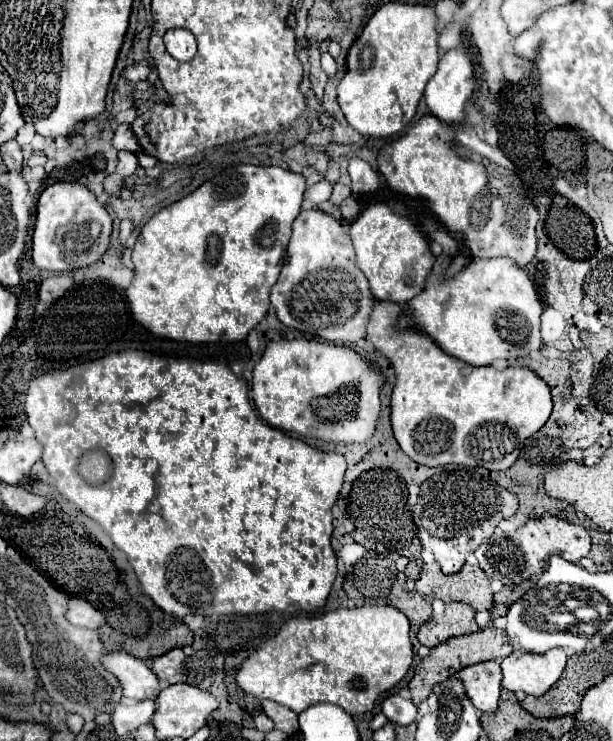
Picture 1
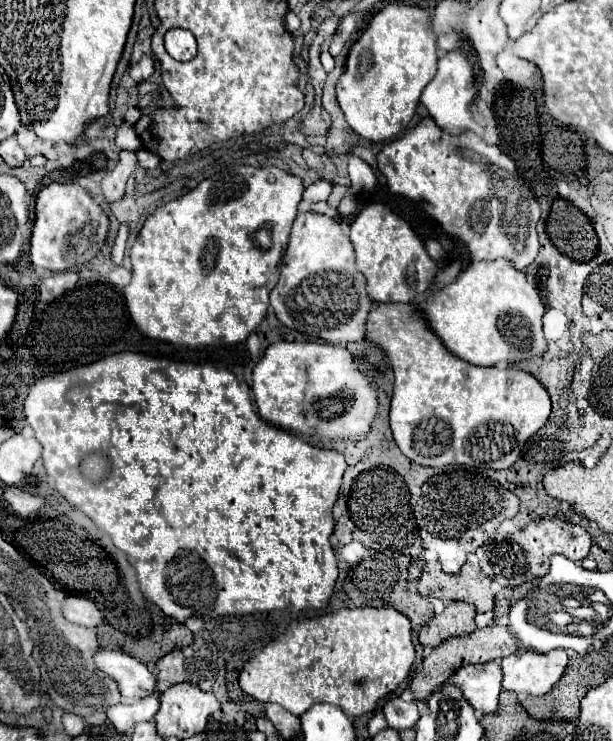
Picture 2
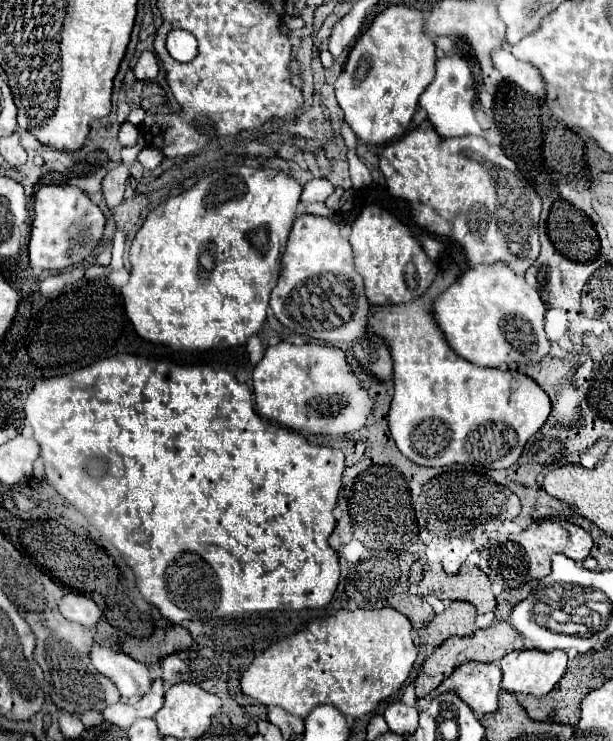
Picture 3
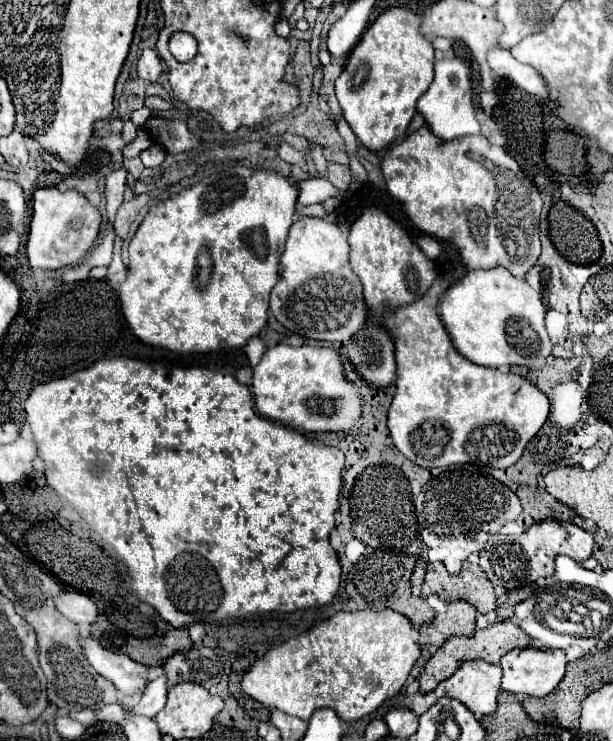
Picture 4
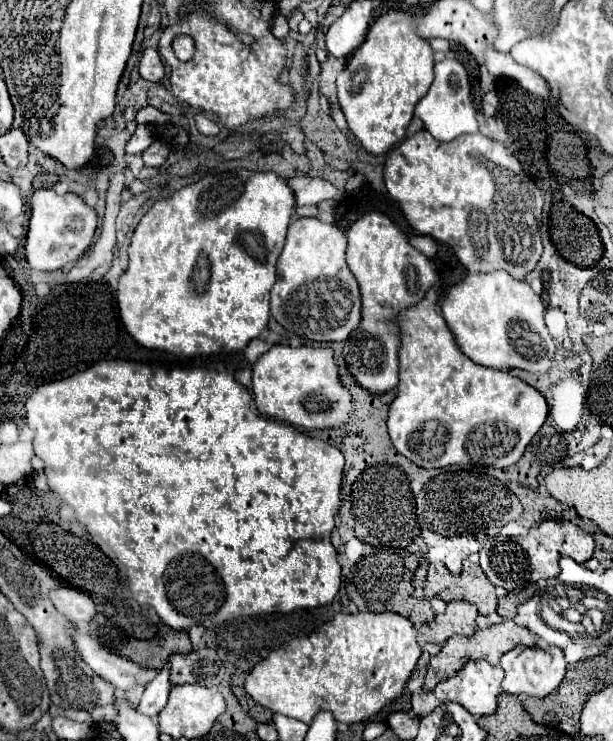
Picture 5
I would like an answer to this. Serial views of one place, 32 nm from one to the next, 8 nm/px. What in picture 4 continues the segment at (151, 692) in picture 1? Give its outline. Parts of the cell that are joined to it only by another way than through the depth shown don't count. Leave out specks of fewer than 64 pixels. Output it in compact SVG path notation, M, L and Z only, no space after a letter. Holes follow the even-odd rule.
M84 636L82 640L82 650L90 666L100 676L110 680L122 694L134 694L138 690L142 692L146 688L146 680L144 680L144 674L148 670L146 666L130 660L128 656L104 648L100 642L88 636Z

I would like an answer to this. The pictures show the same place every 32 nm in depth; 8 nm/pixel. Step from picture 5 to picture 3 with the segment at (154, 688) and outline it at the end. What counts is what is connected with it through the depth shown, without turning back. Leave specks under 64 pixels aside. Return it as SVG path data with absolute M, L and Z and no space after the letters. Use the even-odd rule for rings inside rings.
M156 678L148 690L148 694L144 694L144 698L138 702L138 712L140 716L148 716L152 718L164 704L164 680Z

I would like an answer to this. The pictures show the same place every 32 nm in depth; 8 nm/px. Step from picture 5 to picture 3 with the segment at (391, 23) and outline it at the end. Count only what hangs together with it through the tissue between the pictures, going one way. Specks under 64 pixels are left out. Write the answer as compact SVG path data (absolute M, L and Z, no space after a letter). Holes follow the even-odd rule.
M406 6L386 8L356 40L346 68L334 84L344 120L368 146L386 146L400 140L412 122L420 94L434 80L436 46L422 32L422 26L422 12Z

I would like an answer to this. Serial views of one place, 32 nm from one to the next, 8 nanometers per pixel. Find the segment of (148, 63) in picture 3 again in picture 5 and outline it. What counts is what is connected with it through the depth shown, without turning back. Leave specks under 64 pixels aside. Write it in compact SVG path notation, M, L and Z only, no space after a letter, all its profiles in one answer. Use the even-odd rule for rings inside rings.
M152 48L144 50L142 54L142 60L140 60L140 74L142 78L150 80L150 82L160 82L160 78L164 76L164 62L160 58L160 54Z

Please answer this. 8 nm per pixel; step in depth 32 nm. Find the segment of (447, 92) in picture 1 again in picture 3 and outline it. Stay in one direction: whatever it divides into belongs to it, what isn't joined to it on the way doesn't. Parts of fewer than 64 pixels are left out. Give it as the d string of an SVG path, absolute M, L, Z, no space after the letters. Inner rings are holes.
M444 56L436 62L436 78L426 88L426 92L420 96L418 106L426 112L426 118L430 124L440 132L444 138L454 136L466 136L466 134L482 134L480 124L474 118L474 86L472 86L472 74L464 58L460 56Z

